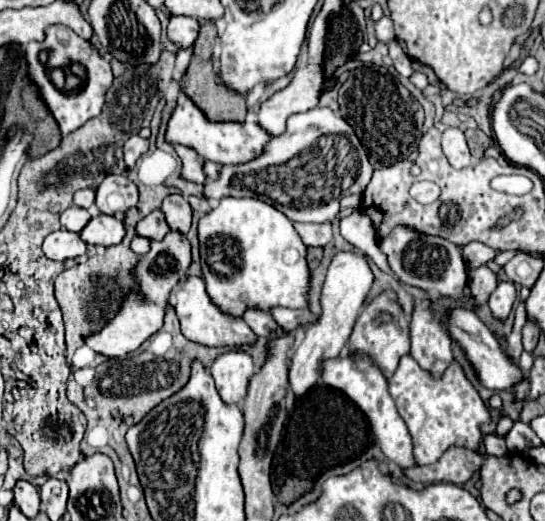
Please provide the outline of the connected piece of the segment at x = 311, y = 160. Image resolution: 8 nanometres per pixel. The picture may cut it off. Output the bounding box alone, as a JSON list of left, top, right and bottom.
[205,108,373,222]

